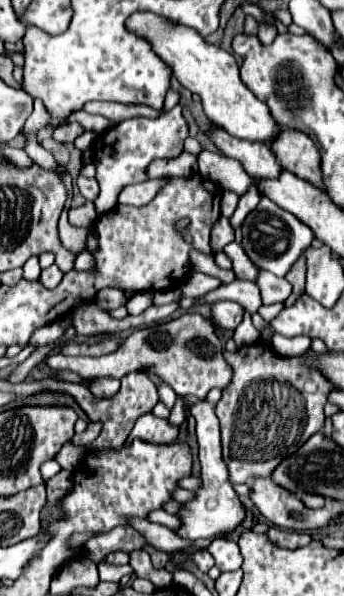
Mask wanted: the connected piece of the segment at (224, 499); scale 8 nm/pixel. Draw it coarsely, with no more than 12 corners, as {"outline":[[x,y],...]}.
{"outline":[[196,401],[202,487],[176,513],[188,541],[246,517],[222,461],[216,403]]}

